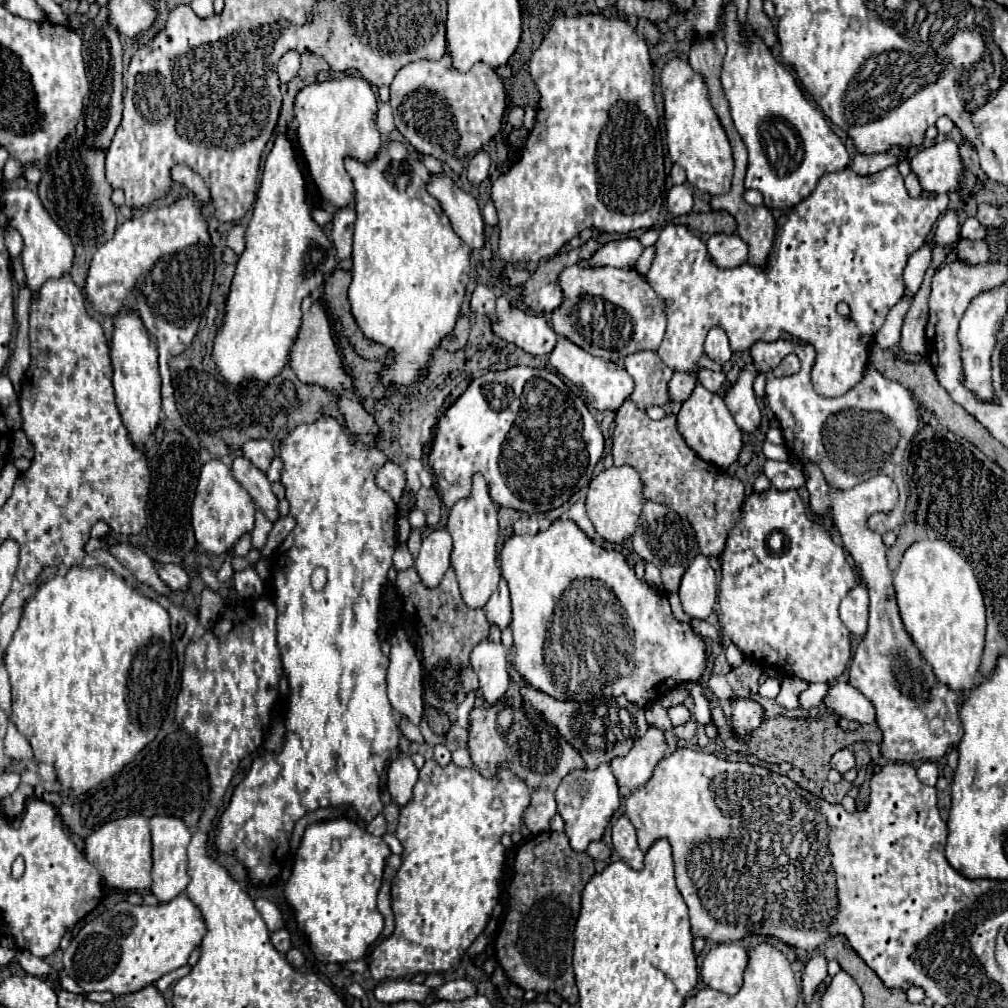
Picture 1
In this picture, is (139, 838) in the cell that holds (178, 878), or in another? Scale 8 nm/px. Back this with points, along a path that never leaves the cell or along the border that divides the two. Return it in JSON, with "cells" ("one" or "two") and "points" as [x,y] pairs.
{"cells":"two","points":[[148,817],[152,840],[152,886],[150,888]]}

